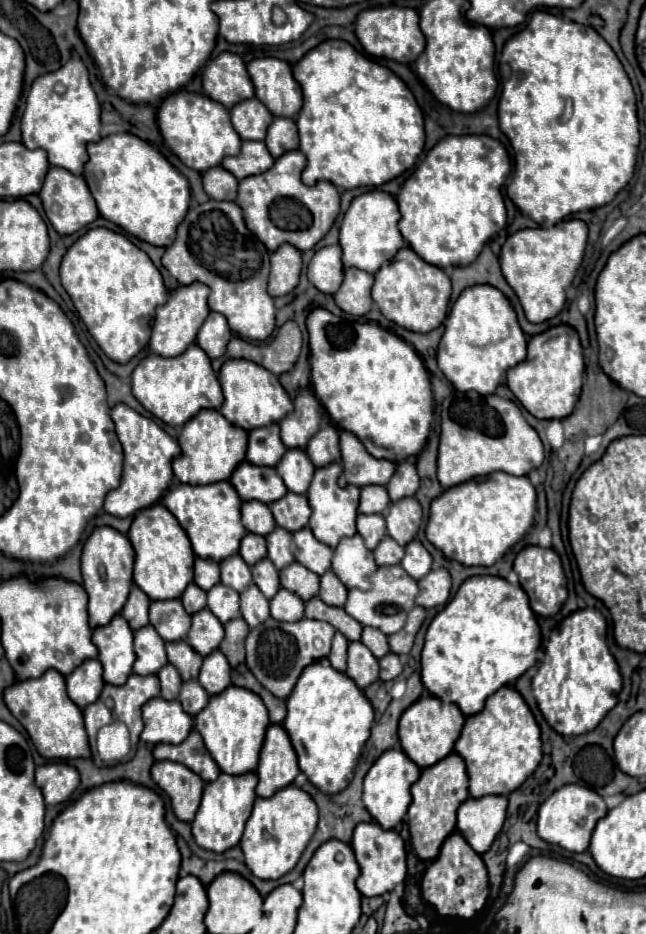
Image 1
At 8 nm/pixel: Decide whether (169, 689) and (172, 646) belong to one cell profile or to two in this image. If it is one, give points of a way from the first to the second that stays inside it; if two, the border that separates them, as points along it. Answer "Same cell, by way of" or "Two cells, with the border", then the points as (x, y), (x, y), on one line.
Two cells, with the border (168, 662), (175, 665), (175, 667), (179, 670), (181, 679), (184, 682)

